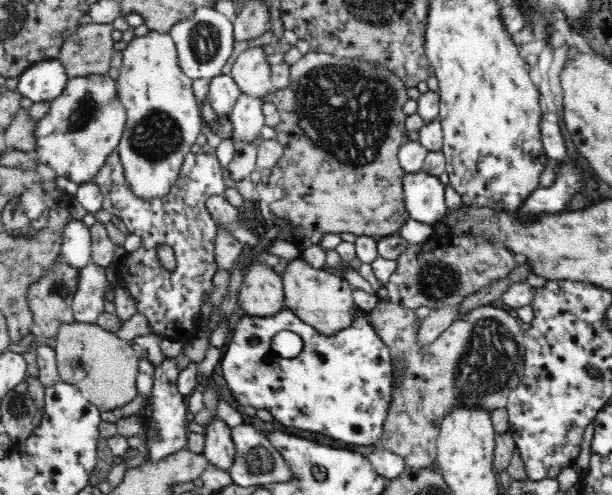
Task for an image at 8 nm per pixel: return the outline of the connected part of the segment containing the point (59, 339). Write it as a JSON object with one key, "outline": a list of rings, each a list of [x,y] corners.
{"outline":[[[78,322],[60,325],[53,348],[61,382],[76,387],[100,412],[107,412],[136,398],[139,357],[131,344],[122,341],[98,324]]]}

